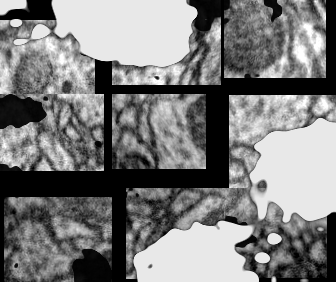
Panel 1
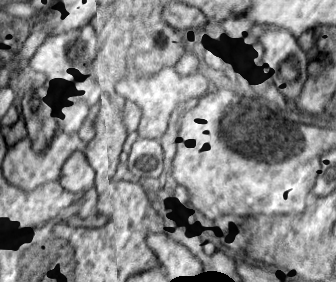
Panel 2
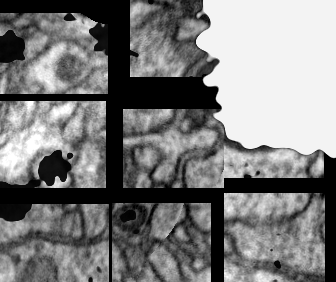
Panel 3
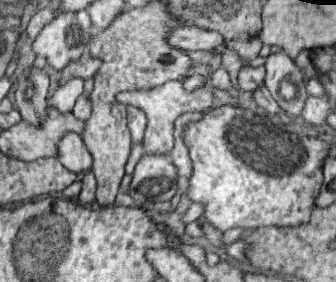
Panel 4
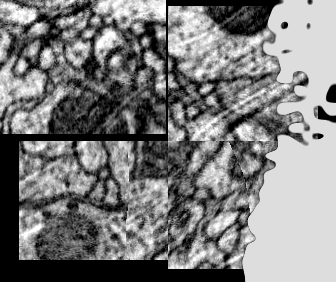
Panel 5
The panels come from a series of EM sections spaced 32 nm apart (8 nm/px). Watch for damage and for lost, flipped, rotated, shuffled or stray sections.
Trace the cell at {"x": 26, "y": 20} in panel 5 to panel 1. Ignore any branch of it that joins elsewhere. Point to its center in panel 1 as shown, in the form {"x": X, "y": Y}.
{"x": 62, "y": 228}

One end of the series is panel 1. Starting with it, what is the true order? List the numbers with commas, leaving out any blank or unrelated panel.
1, 3, 5, 4, 2

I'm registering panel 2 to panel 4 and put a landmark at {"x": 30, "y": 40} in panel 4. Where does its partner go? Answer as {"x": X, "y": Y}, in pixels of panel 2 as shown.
{"x": 28, "y": 57}

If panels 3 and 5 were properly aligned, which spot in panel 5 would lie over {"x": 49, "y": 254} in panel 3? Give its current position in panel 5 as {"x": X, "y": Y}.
{"x": 84, "y": 214}

